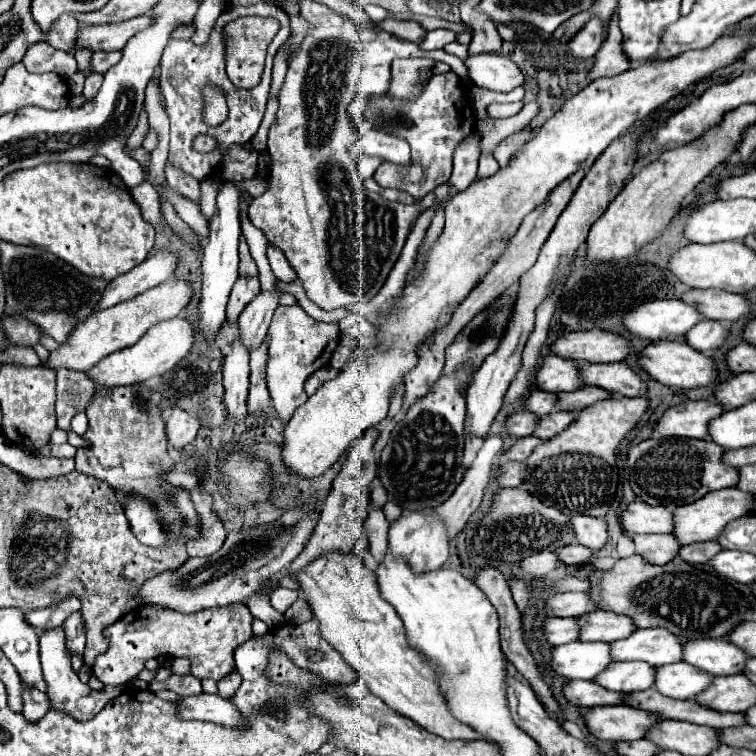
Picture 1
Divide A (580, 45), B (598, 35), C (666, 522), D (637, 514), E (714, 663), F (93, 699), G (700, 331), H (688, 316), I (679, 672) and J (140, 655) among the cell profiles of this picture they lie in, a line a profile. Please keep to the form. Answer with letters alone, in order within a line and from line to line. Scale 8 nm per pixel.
A B
C D
E
F
G
H
I
J

